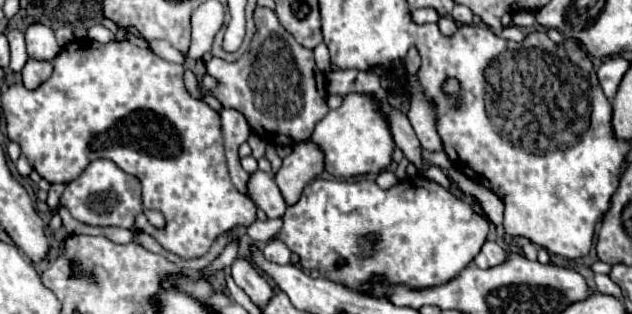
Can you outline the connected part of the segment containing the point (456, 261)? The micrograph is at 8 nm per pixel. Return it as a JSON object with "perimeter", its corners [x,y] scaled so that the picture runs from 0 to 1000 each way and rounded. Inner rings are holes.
{"perimeter":[[[663,554],[634,573],[616,605],[600,599],[587,567],[574,567],[568,586],[498,567],[483,592],[473,643],[457,656],[448,682],[441,758],[473,815],[473,841],[483,860],[505,860],[508,879],[517,879],[533,904],[584,936],[590,879],[603,879],[625,911],[644,911],[650,924],[676,924],[707,904],[742,847],[752,809],[758,809],[771,745],[774,701],[761,675],[748,669],[742,643],[717,624],[701,592]]]}

